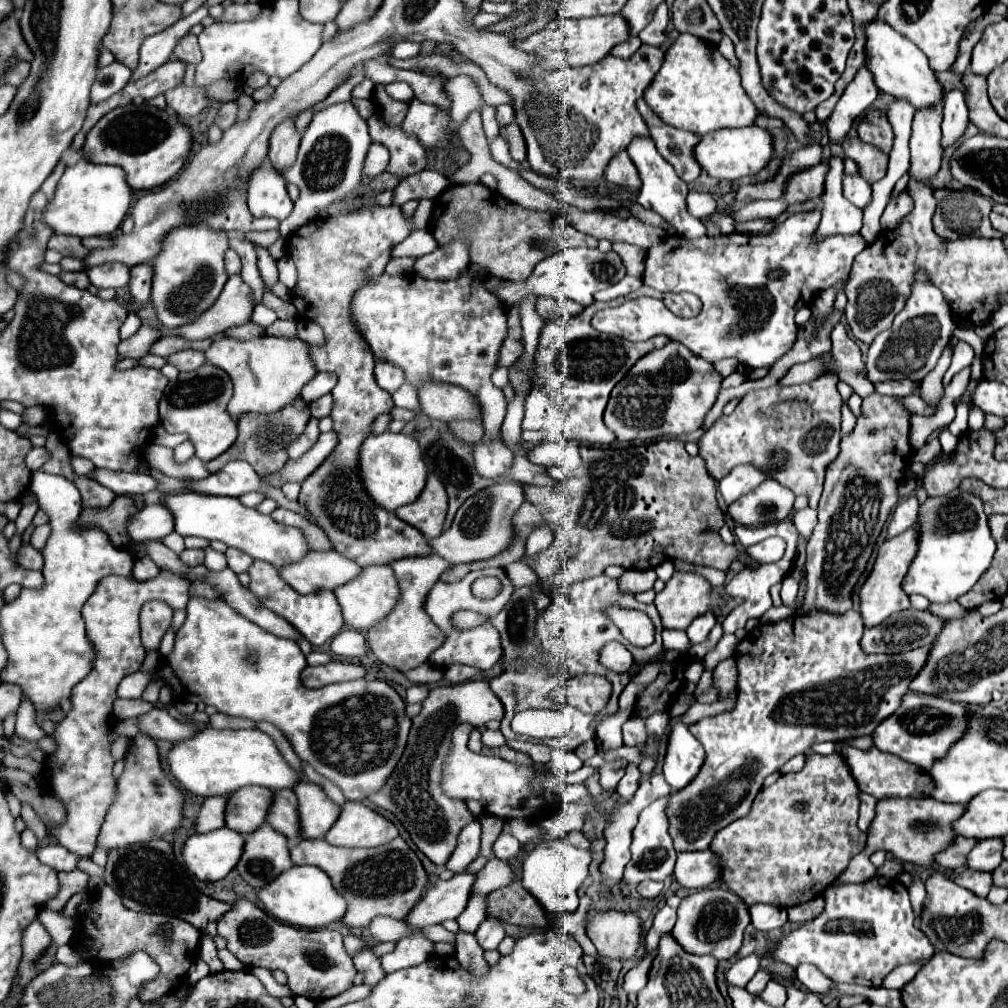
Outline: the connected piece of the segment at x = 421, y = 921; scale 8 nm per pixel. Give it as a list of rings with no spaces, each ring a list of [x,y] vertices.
[[[462,873],[460,877],[452,877],[450,881],[442,881],[438,879],[424,895],[422,901],[418,901],[412,909],[412,913],[408,915],[406,923],[410,927],[426,927],[426,925],[434,925],[434,923],[442,923],[446,919],[456,919],[468,903],[470,897],[470,889],[472,889],[472,877],[468,873]]]

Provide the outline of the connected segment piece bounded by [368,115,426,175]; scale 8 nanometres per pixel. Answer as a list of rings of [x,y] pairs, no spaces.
[[[372,115],[368,125],[372,141],[386,145],[390,151],[390,163],[386,167],[388,173],[408,175],[426,167],[426,151],[414,137],[406,135],[400,127],[386,125],[378,115]]]

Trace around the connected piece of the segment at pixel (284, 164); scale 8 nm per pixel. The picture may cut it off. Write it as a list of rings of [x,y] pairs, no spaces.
[[[284,119],[270,135],[268,159],[272,167],[278,167],[278,171],[286,171],[296,159],[298,145],[300,145],[300,133],[296,131],[294,119]]]

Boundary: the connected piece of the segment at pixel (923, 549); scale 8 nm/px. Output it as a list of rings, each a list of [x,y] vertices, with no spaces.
[[[954,489],[950,495],[926,499],[920,507],[918,523],[922,529],[920,547],[902,587],[908,595],[920,593],[932,603],[956,601],[974,587],[996,553],[996,541],[990,535],[982,501],[976,495]]]

